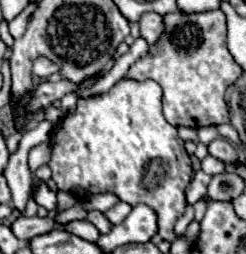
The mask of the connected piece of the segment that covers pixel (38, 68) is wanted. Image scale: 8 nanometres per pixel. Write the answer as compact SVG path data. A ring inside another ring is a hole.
M38 58L36 62L34 62L34 66L32 66L32 74L34 76L40 76L40 78L48 78L50 74L54 74L54 72L58 72L58 66L54 64L54 62L50 62L50 60L46 60L46 58Z

